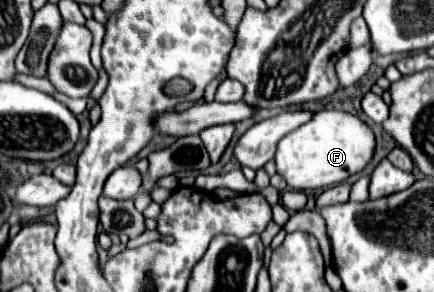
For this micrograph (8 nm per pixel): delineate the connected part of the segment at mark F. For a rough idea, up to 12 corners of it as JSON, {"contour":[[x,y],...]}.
{"contour":[[318,111],[276,151],[290,189],[346,181],[372,161],[372,129]]}

